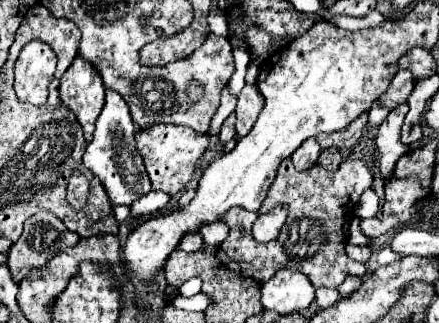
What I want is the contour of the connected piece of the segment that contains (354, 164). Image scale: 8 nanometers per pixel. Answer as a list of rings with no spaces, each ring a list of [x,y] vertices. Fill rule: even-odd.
[[[287,158],[285,162],[281,162],[277,178],[269,188],[267,198],[261,204],[259,212],[249,212],[235,206],[229,209],[225,216],[219,218],[229,226],[229,235],[223,240],[220,248],[225,250],[231,260],[241,266],[241,272],[245,276],[257,280],[259,284],[267,282],[275,272],[285,268],[305,274],[315,288],[319,286],[339,288],[345,276],[355,274],[363,278],[367,272],[365,264],[355,262],[345,254],[343,224],[357,206],[361,194],[371,186],[373,186],[373,176],[361,160],[343,160],[335,172],[329,172],[318,164],[309,170],[297,172],[293,168],[291,158]],[[275,206],[289,206],[287,222],[273,242],[267,244],[257,242],[251,232],[253,220],[257,220],[261,214],[271,212]],[[237,228],[243,228],[243,234],[239,234]]]

